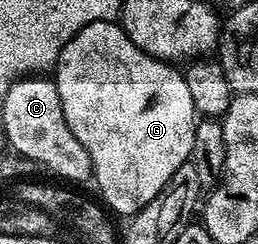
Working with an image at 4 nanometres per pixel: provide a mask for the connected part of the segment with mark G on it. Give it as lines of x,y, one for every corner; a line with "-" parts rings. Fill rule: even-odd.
102,19
82,27
68,41
65,49
61,49
59,60
56,61
53,68
57,93
61,93
61,105
65,109
65,121
69,121
69,129
73,129
73,137
77,137
77,141
81,141
81,145
85,145
85,149
89,153
93,168
93,183
99,186
99,191
103,194
104,200
102,199
102,202
112,212
115,210
117,214
124,215
124,217
135,215
145,205
149,205
149,201
153,201
153,197
157,197
157,193
161,193
161,189
165,189
169,177
173,177
173,173
177,173
177,169
181,169
181,165
191,158
197,112
193,105
193,97
189,97
189,85
183,79
183,71
175,67
178,66
162,59
155,59
149,53
142,51
137,45
133,45
133,41
123,32
123,28
118,22

